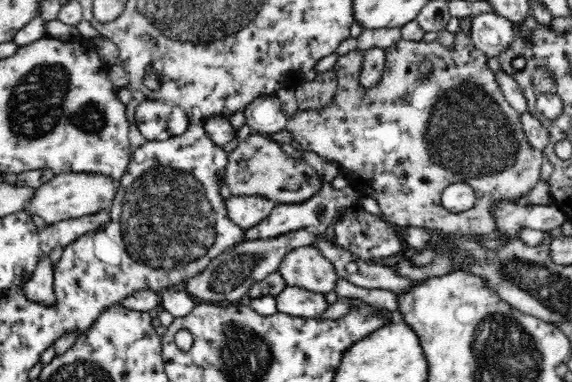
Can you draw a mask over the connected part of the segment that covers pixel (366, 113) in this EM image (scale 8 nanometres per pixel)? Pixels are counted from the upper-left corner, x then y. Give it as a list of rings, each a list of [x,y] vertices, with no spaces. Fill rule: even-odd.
[[[461,29],[455,33],[456,41],[454,47],[446,49],[436,40],[431,42],[408,41],[400,39],[392,47],[384,49],[386,54],[386,65],[380,81],[374,87],[362,87],[359,82],[359,75],[362,69],[363,50],[356,48],[338,57],[336,63],[331,68],[337,77],[337,90],[330,105],[319,110],[298,110],[286,123],[285,129],[290,132],[291,137],[302,146],[302,150],[314,152],[321,158],[329,162],[337,163],[341,171],[348,176],[349,186],[360,196],[372,197],[378,201],[382,218],[394,227],[426,227],[432,231],[440,231],[443,234],[456,234],[461,236],[493,236],[497,229],[497,224],[493,213],[499,201],[525,200],[528,193],[537,185],[541,179],[542,167],[546,158],[542,150],[535,149],[528,144],[528,139],[524,133],[520,113],[518,113],[501,94],[498,87],[495,73],[486,63],[487,56],[478,49],[470,34],[464,34]],[[454,183],[466,183],[470,185],[476,193],[475,205],[463,213],[451,213],[447,211],[441,203],[441,196],[446,187]]]

